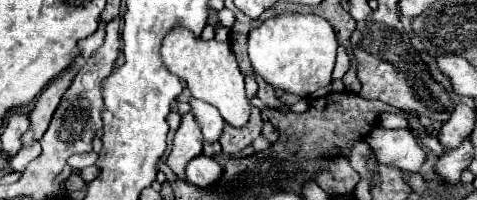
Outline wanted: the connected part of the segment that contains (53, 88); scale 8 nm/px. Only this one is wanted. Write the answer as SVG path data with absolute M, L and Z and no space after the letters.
M72 65L70 69L66 69L60 77L56 77L38 97L34 109L30 111L30 127L34 129L34 139L40 139L44 135L44 131L48 129L48 123L62 99L62 95L68 91L74 75L78 73L80 69L76 69L76 65Z

